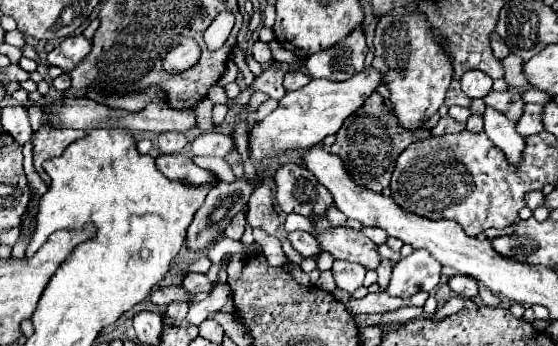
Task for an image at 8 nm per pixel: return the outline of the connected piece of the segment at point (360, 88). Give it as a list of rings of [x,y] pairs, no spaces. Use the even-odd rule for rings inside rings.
[[[366,67],[362,73],[342,83],[334,83],[328,79],[312,79],[308,85],[286,93],[280,99],[278,107],[266,119],[258,121],[252,127],[248,135],[250,159],[262,161],[266,157],[274,157],[280,153],[288,153],[296,149],[300,151],[310,149],[312,145],[320,143],[326,135],[336,133],[342,121],[364,103],[366,95],[370,95],[378,83],[382,83],[382,75],[374,71],[372,67]]]

